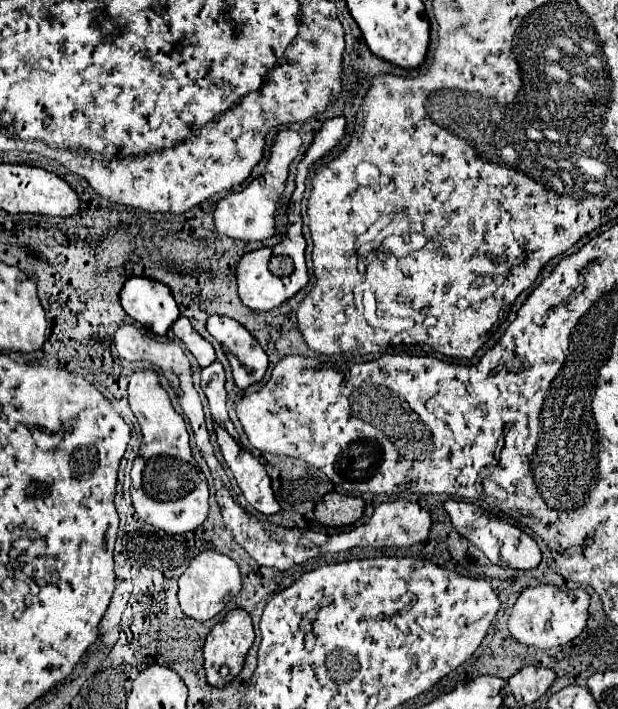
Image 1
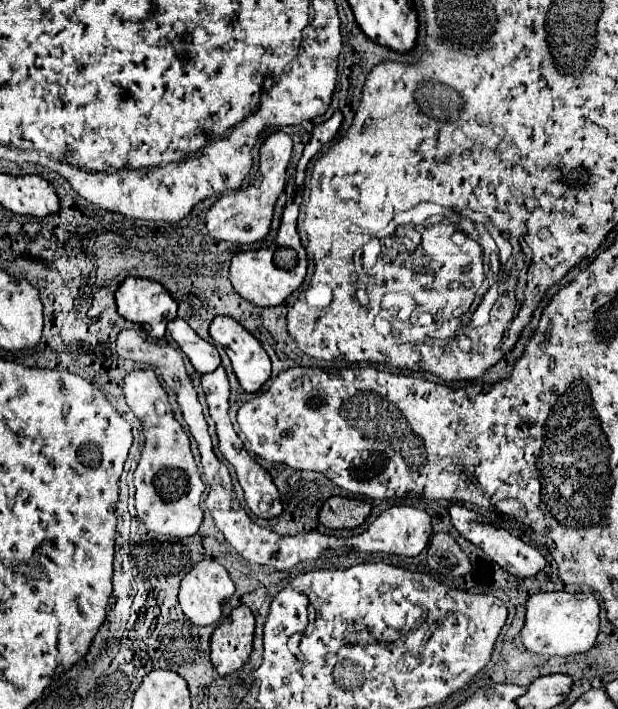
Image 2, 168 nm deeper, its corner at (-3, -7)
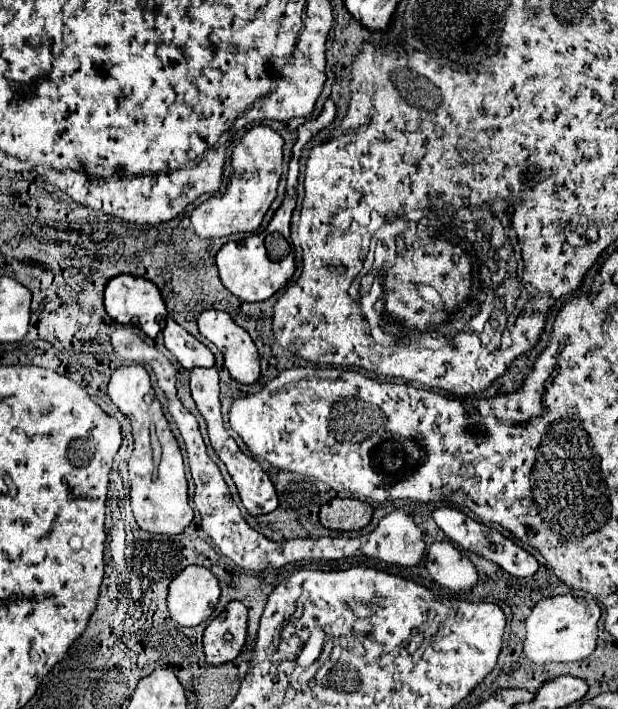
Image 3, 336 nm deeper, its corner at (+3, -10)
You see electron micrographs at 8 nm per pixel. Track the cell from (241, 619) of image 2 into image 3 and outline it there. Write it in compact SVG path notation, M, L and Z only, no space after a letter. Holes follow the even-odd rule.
M240 601L228 603L222 615L218 615L204 631L204 655L208 665L224 665L232 659L236 659L242 651L242 645L246 641L246 621L248 621L248 609Z

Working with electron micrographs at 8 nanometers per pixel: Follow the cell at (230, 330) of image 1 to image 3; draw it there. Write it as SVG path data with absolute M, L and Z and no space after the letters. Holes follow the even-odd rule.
M204 311L198 317L200 335L210 339L224 355L226 369L232 379L242 385L252 385L260 377L260 355L250 335L238 327L224 311Z

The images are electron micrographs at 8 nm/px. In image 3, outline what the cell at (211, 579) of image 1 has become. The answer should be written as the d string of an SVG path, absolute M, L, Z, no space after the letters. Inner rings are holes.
M200 565L186 567L168 587L168 611L184 627L204 623L220 597L220 585L214 573Z

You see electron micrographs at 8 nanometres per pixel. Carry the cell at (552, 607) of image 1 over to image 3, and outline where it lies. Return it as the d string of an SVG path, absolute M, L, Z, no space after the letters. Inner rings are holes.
M560 595L560 597L546 597L540 599L534 607L530 617L526 619L526 639L524 639L524 653L530 661L542 665L552 661L582 661L596 649L598 637L598 619L602 611L594 599Z

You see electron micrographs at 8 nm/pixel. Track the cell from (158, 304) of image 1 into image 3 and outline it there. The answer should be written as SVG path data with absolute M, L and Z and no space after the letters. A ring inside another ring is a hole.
M118 275L114 279L110 279L106 283L106 293L104 293L104 305L106 305L106 313L122 325L136 325L140 327L148 337L156 337L164 325L166 325L166 305L162 301L162 295L158 291L158 287L154 287L154 283L142 279L142 277L130 277L130 275Z

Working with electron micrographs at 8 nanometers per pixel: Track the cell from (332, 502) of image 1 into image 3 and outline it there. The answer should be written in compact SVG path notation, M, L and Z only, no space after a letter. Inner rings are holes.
M332 499L320 507L320 523L334 531L356 531L370 523L372 505L358 499Z

